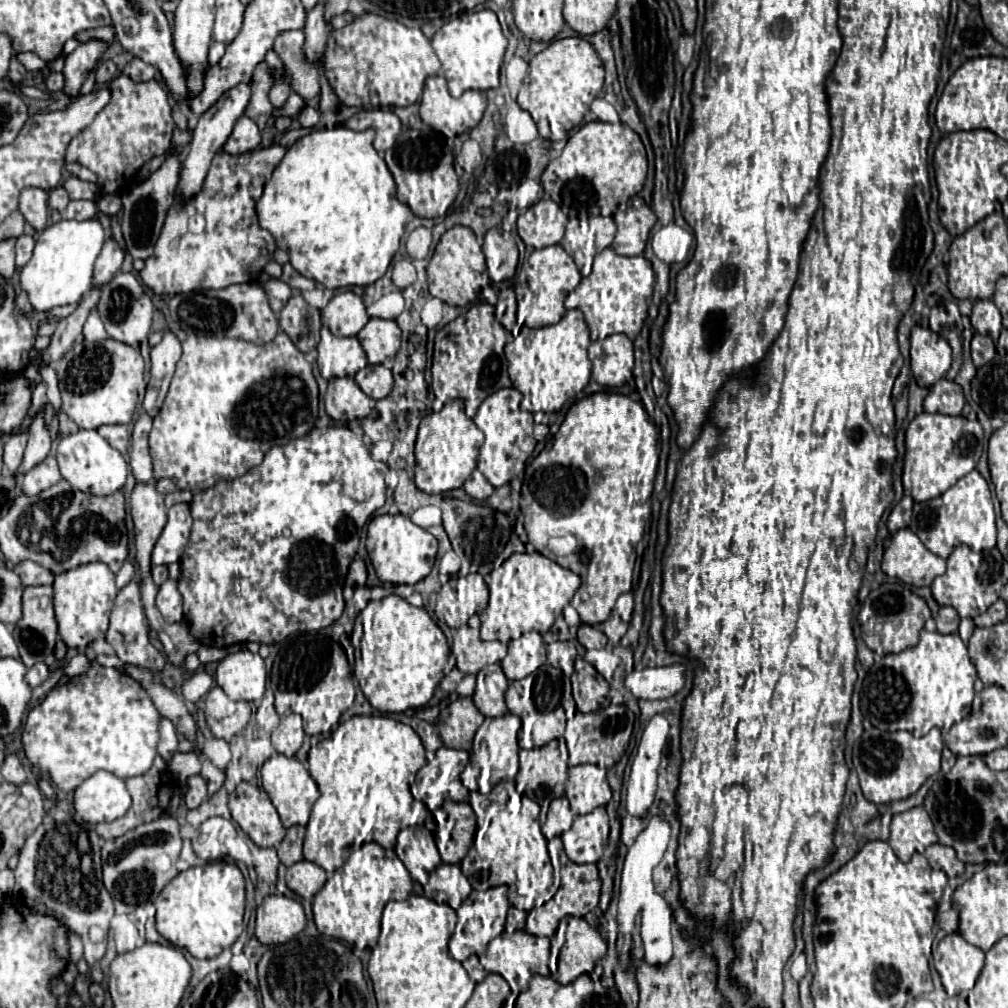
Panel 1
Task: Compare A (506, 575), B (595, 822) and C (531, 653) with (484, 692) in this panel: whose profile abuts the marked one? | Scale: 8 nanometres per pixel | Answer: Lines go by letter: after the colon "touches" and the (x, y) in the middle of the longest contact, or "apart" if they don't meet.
A: apart
B: apart
C: touches (503, 672)

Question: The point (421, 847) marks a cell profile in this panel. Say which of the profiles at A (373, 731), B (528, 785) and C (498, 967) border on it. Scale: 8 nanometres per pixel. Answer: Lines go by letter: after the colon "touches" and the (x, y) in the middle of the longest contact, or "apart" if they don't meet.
A: touches (403, 829)
B: apart
C: apart

